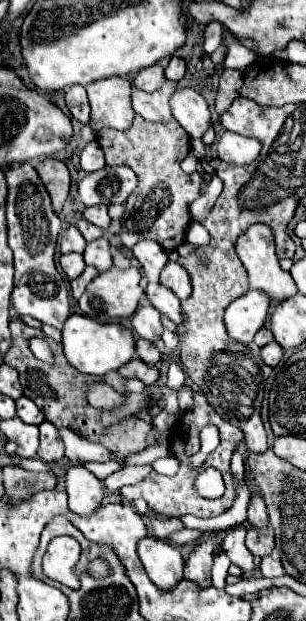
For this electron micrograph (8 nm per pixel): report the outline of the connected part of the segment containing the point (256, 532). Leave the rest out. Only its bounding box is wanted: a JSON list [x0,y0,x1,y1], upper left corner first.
[246,525,274,557]

